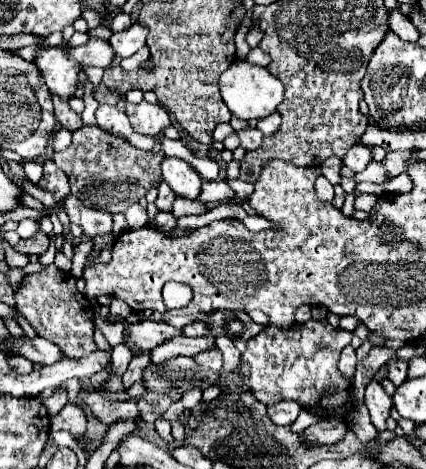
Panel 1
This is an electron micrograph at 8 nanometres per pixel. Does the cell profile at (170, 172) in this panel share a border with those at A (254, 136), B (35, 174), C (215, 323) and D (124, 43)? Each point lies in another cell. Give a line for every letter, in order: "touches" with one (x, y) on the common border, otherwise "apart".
A: apart
B: apart
C: apart
D: apart

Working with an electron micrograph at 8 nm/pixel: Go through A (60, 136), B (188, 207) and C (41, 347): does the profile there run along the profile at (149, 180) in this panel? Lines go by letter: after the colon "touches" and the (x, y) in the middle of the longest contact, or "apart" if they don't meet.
A: touches (65, 148)
B: apart
C: apart

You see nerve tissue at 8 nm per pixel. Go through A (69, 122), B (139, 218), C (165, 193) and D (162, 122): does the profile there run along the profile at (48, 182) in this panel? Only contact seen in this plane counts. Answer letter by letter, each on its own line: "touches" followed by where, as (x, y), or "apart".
A: apart
B: apart
C: apart
D: apart

